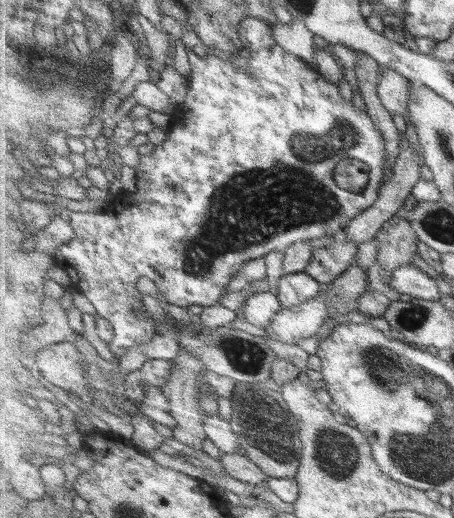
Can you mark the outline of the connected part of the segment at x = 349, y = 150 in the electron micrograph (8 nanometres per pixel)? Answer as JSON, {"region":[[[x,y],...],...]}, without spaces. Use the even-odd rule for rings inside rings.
{"region":[[[248,16],[241,20],[239,34],[246,42],[243,47],[244,53],[239,57],[205,57],[205,54],[195,54],[191,47],[186,49],[191,75],[189,76],[189,88],[185,101],[174,106],[174,112],[179,118],[179,125],[177,126],[177,120],[175,120],[173,127],[167,128],[167,140],[162,145],[155,147],[151,154],[139,157],[139,164],[134,167],[137,190],[131,193],[131,196],[127,196],[127,200],[119,200],[121,206],[110,203],[108,207],[103,207],[102,211],[89,213],[68,210],[65,203],[59,205],[47,203],[52,206],[56,216],[64,218],[76,232],[73,240],[58,248],[55,258],[50,263],[69,274],[72,283],[68,290],[71,294],[79,293],[86,296],[97,309],[98,315],[107,319],[114,326],[114,337],[108,342],[108,346],[119,360],[124,354],[127,354],[129,348],[151,342],[157,333],[153,322],[145,320],[144,314],[138,309],[143,306],[143,294],[137,288],[139,278],[151,280],[168,303],[176,304],[183,309],[187,309],[189,306],[205,308],[205,306],[217,305],[217,302],[228,292],[231,281],[241,272],[241,268],[243,268],[241,264],[248,260],[264,257],[269,252],[284,253],[289,249],[289,246],[299,242],[311,242],[311,240],[319,240],[327,235],[338,238],[341,231],[348,226],[353,218],[359,217],[364,210],[375,204],[377,197],[380,196],[382,184],[385,183],[384,178],[391,176],[392,170],[388,168],[387,142],[369,112],[360,112],[350,101],[345,102],[339,94],[337,84],[329,82],[318,69],[311,67],[304,59],[297,58],[296,55],[285,51],[285,48],[277,43],[276,32],[268,23]],[[349,158],[360,160],[370,166],[369,182],[364,192],[354,193],[343,190],[336,183],[335,167]]]}

